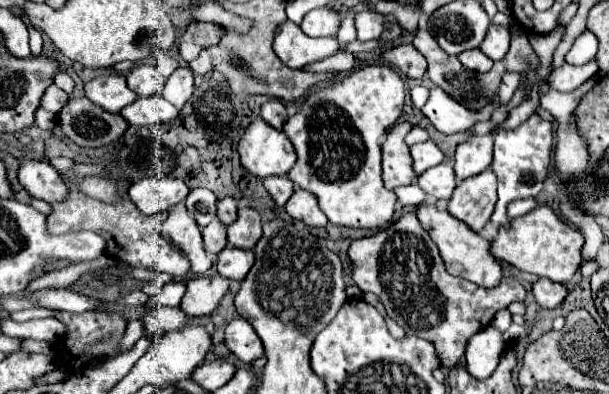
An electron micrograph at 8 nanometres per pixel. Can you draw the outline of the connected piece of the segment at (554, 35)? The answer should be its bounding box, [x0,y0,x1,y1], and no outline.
[529,25,565,81]

